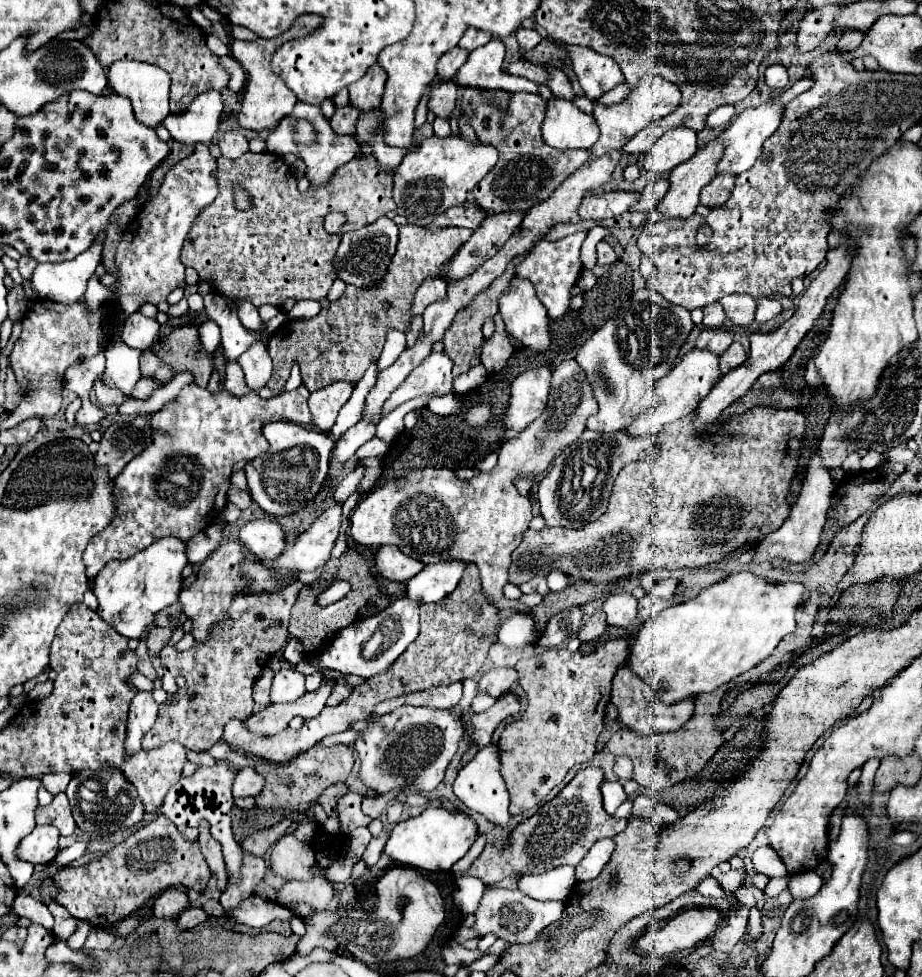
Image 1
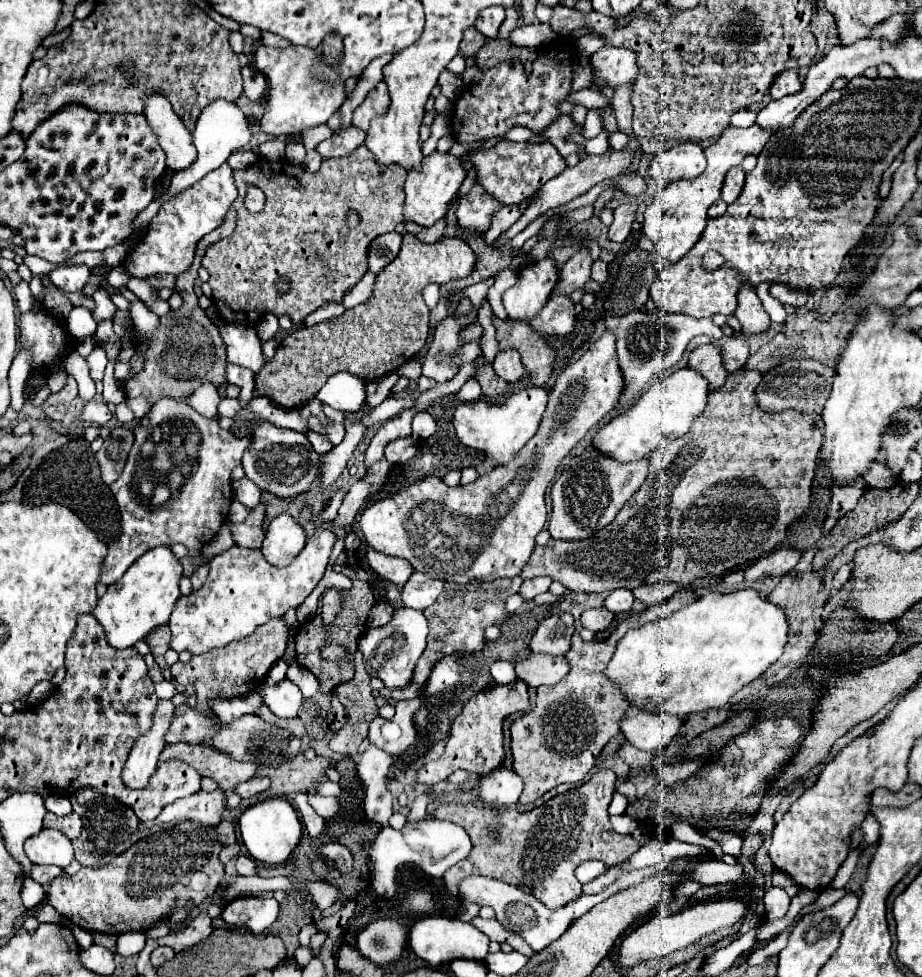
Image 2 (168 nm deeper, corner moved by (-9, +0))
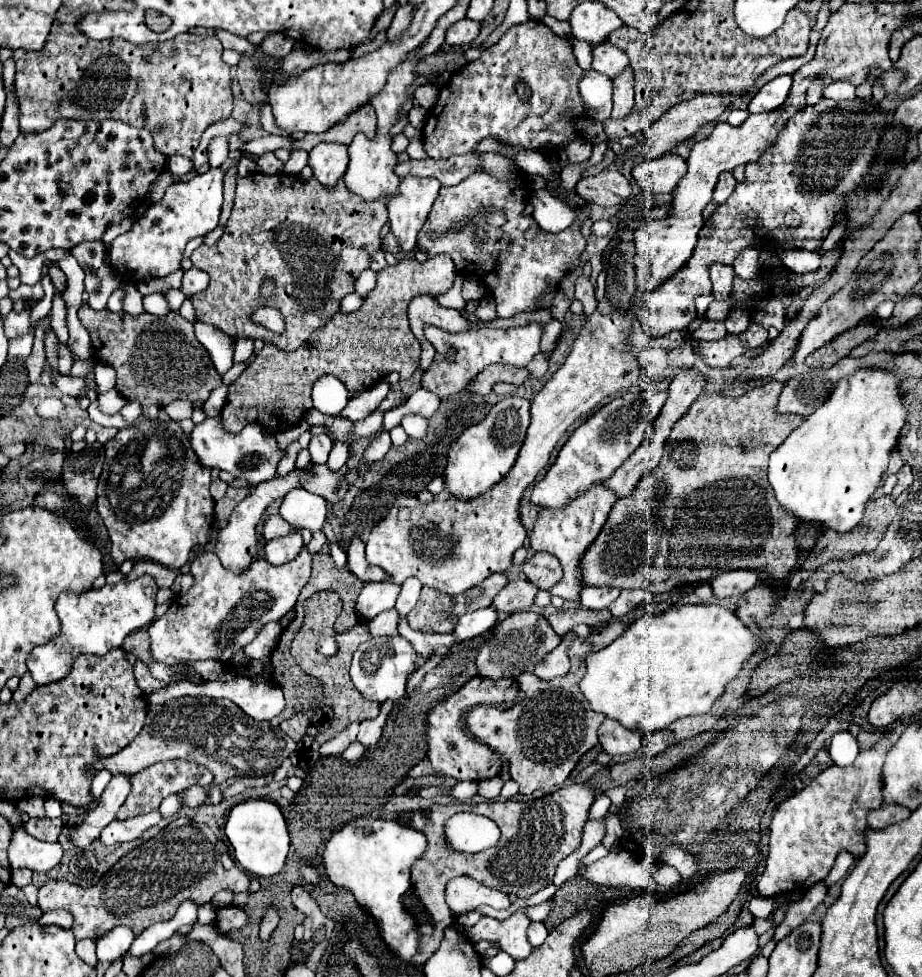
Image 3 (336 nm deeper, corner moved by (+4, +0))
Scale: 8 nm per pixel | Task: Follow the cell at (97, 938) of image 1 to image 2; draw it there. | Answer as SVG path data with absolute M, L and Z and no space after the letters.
M92 933L92 937L94 937L94 943L96 945L100 945L100 947L106 947L108 951L112 951L112 953L116 953L116 941L118 941L118 937L116 935L102 935L102 933Z

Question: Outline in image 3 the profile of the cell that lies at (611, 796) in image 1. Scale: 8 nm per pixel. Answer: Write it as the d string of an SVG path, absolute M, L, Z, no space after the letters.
M597 795L595 801L593 801L593 805L591 805L591 809L589 809L589 819L603 817L607 813L609 805L611 805L611 799L607 795Z

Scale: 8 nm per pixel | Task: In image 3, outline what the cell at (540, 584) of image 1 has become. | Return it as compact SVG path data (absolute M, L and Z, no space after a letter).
M515 579L499 591L499 595L493 599L491 605L497 613L523 611L523 609L529 609L535 605L537 591L539 589L533 583L529 583L527 579Z

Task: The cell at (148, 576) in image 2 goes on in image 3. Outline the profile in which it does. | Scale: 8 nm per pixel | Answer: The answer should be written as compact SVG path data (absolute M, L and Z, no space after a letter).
M143 575L131 583L121 581L117 585L103 585L101 589L89 589L85 593L61 593L55 611L61 621L61 631L51 639L51 643L45 643L41 647L35 647L29 653L27 669L37 685L49 685L65 677L65 673L71 671L73 659L79 655L105 655L111 649L121 647L123 639L149 625L153 621L153 609L155 609L155 593L157 585L149 575Z

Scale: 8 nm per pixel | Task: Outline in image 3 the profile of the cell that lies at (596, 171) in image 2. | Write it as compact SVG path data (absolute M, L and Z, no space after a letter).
M707 93L707 95L697 95L697 97L693 97L693 99L685 101L685 103L679 103L675 107L671 107L657 123L653 123L645 131L643 141L647 143L647 149L643 149L643 145L635 145L631 149L631 157L629 159L645 157L645 155L647 155L647 159L655 159L655 157L661 157L665 153L671 153L679 143L691 139L697 133L697 129L701 129L703 125L715 121L729 105L733 105L733 101L735 101L735 95L713 95L713 93Z

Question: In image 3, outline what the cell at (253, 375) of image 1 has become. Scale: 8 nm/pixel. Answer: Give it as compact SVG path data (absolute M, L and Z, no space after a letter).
M195 323L195 335L197 335L199 343L209 351L217 373L219 375L227 373L233 365L235 341L229 339L223 331L217 331L215 327L209 327L205 323Z

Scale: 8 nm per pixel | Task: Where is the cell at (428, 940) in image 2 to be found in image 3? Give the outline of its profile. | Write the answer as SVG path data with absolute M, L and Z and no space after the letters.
M359 817L333 833L323 851L325 877L335 887L353 893L357 903L379 921L381 935L389 949L405 961L411 961L411 957L417 955L421 933L417 931L415 921L403 911L401 895L411 887L409 869L425 849L427 837L421 831L403 827L395 821Z

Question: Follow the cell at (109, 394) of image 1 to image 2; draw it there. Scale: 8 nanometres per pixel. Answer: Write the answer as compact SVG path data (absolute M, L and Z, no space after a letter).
M126 399L126 405L132 409L136 419L142 419L150 411L150 407L152 407L146 399Z

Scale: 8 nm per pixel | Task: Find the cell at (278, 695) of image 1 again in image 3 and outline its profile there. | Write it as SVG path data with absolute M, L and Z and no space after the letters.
M235 677L229 683L209 681L199 687L193 685L193 691L195 697L225 697L257 721L271 721L285 707L281 687L275 683L253 683L249 677Z

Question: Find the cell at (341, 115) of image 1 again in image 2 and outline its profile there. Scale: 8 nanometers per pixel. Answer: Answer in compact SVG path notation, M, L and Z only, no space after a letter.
M350 125L346 129L336 131L336 135L332 135L330 139L318 143L316 151L324 159L328 159L328 157L344 157L344 155L350 155L362 143L364 143L364 131L358 131L358 127Z

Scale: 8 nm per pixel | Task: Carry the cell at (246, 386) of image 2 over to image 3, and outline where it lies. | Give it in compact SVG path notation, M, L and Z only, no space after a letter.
M217 415L215 419L205 419L203 423L195 425L193 431L189 433L189 441L197 459L201 459L201 465L209 469L229 471L233 477L243 477L255 483L275 479L275 467L283 457L283 451L277 449L275 437L263 433L259 425L249 423L239 435L229 435L221 425L221 415Z

